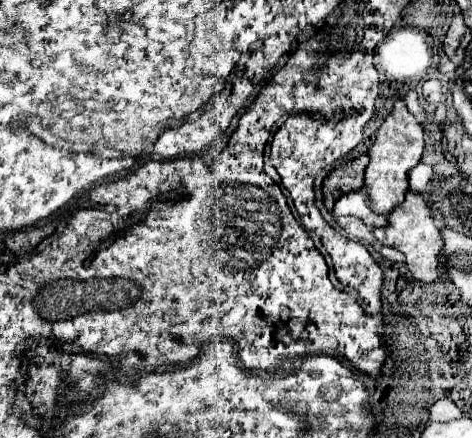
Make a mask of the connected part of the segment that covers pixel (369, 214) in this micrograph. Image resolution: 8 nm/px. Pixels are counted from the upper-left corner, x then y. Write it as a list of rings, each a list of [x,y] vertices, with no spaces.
[[[350,192],[350,194],[344,194],[332,208],[332,216],[334,218],[340,218],[340,216],[356,216],[360,218],[366,226],[370,228],[382,228],[388,224],[388,218],[386,216],[378,216],[376,212],[370,210],[364,194],[360,192]]]

